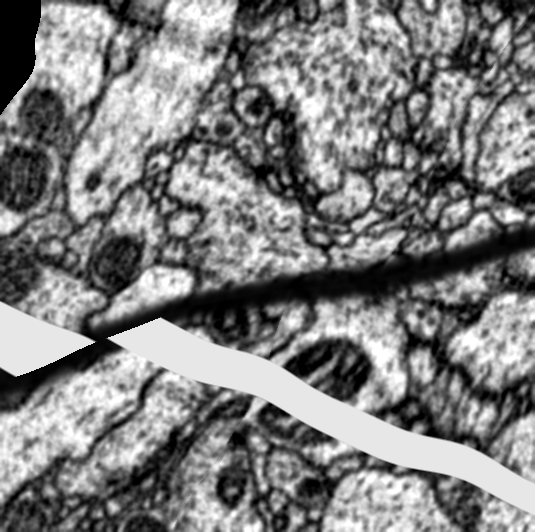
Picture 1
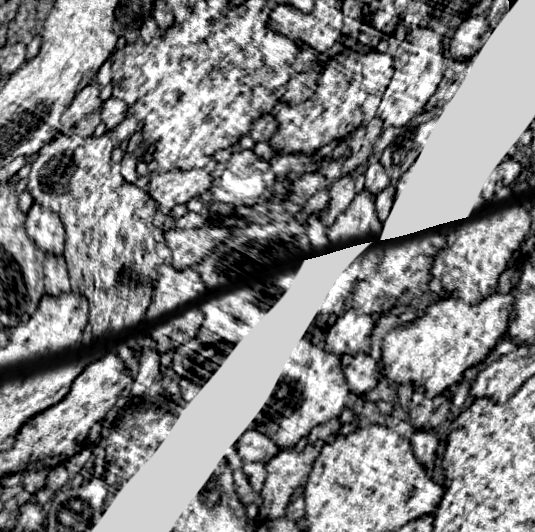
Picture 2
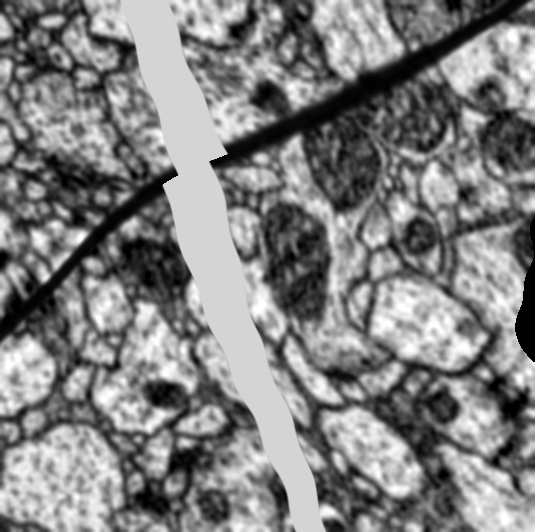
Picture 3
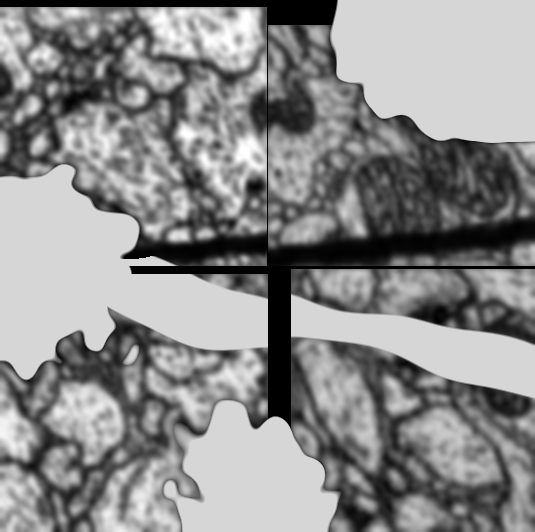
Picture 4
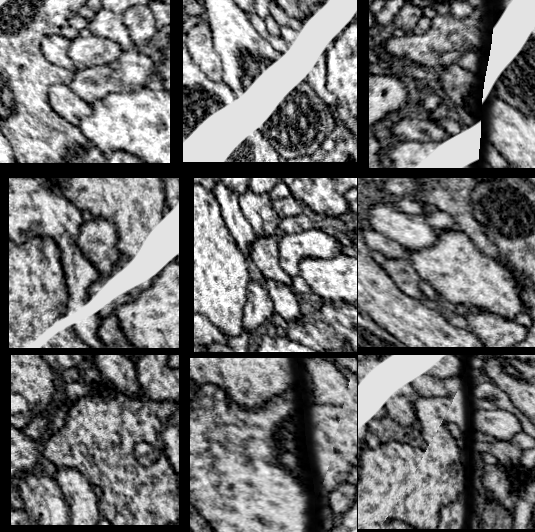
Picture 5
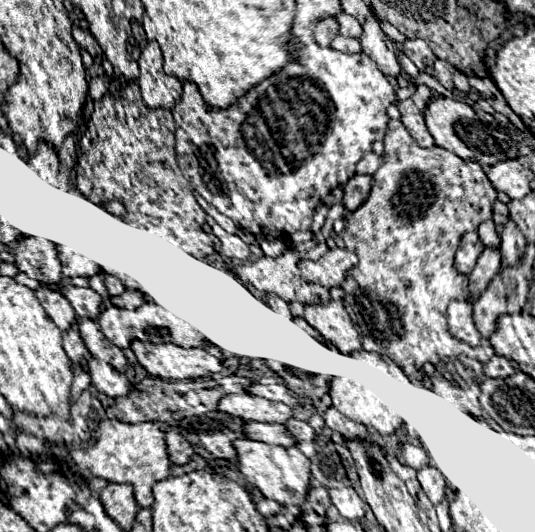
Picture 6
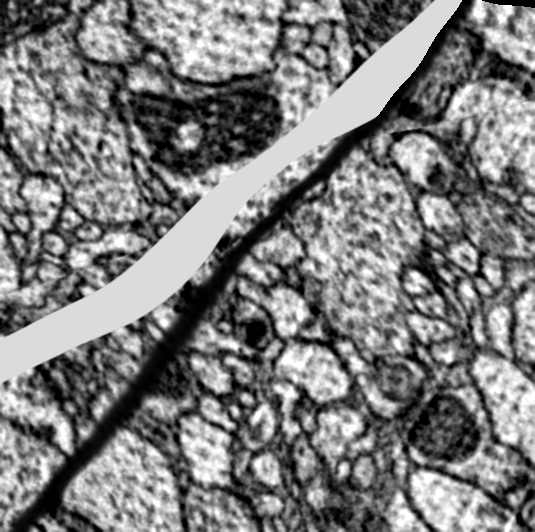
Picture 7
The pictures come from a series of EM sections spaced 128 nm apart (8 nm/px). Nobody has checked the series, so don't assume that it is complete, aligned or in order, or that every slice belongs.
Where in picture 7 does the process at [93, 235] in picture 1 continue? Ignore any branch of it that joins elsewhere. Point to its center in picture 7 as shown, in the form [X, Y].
[439, 215]

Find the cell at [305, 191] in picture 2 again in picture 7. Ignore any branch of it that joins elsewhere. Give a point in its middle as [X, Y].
[162, 215]

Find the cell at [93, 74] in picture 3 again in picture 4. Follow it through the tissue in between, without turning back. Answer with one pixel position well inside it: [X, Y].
[135, 97]

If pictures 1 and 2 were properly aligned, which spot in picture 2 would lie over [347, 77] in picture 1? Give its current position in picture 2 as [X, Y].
[209, 82]

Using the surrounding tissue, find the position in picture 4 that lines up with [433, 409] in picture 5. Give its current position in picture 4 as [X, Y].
[201, 390]

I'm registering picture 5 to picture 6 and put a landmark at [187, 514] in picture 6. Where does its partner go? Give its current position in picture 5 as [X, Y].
[394, 487]

